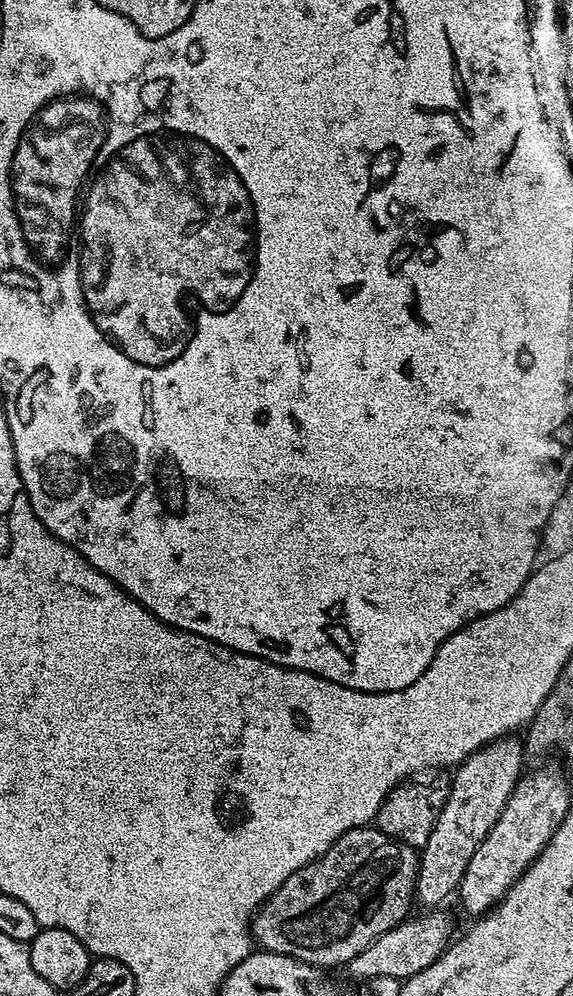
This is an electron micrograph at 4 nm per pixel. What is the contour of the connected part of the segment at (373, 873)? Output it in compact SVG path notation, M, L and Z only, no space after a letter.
M375 826L352 828L342 834L317 860L294 870L278 890L269 896L252 917L252 939L263 951L273 952L300 960L321 970L347 966L370 942L374 942L386 930L395 928L409 915L408 906L414 898L416 865L413 849L406 844L380 835Z

